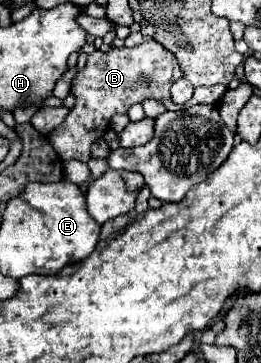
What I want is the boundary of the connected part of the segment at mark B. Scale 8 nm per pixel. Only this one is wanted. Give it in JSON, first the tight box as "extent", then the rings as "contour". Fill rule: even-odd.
{"extent":[48,41,182,161],"contour":[[[144,41],[142,45],[132,49],[112,47],[108,53],[94,51],[92,55],[88,55],[86,67],[78,71],[78,75],[72,79],[70,93],[74,95],[76,103],[66,115],[66,119],[60,123],[60,127],[50,133],[48,139],[52,147],[64,161],[88,161],[90,145],[104,137],[110,119],[118,113],[126,113],[134,103],[158,99],[166,109],[178,109],[178,105],[170,99],[170,85],[180,77],[182,69],[178,67],[178,61],[168,49],[164,49],[156,41]]]}

